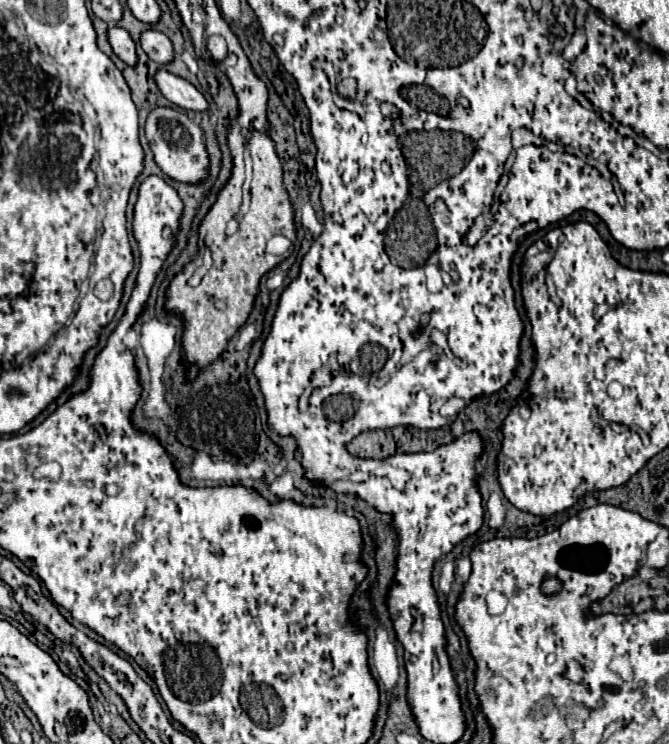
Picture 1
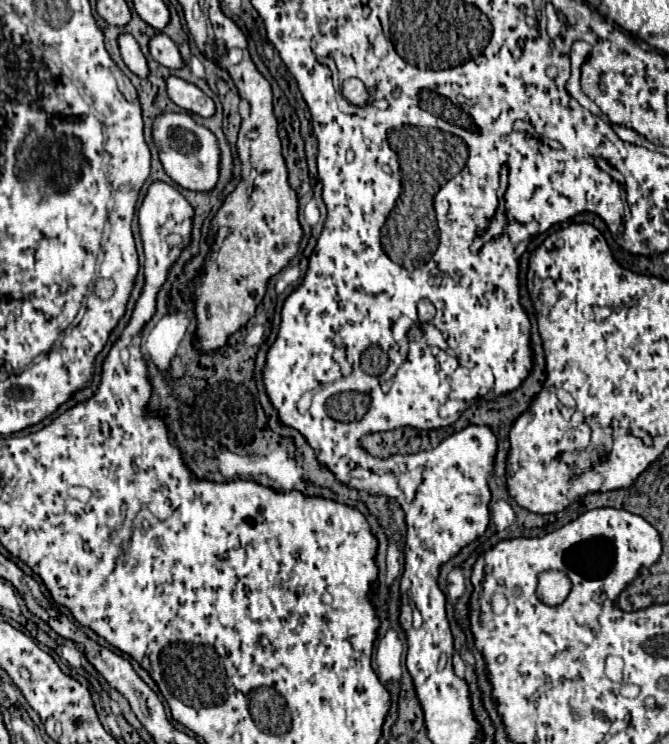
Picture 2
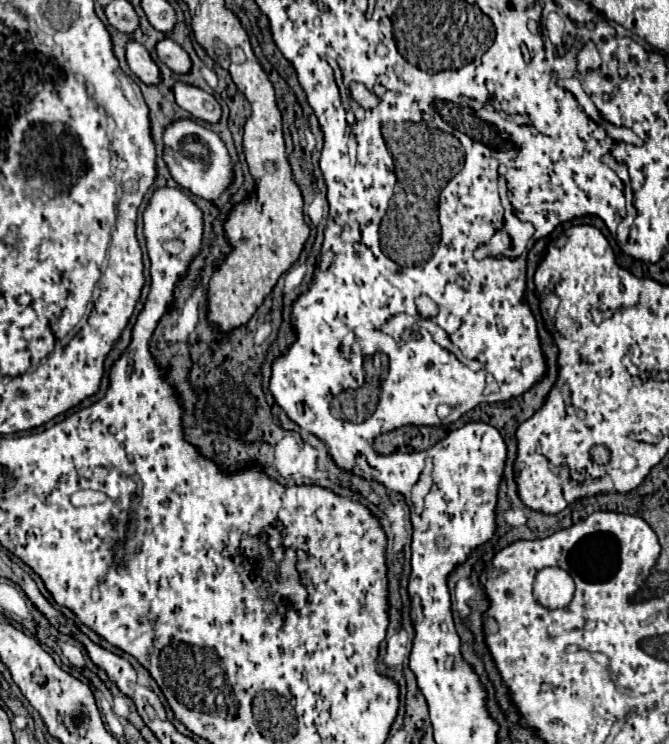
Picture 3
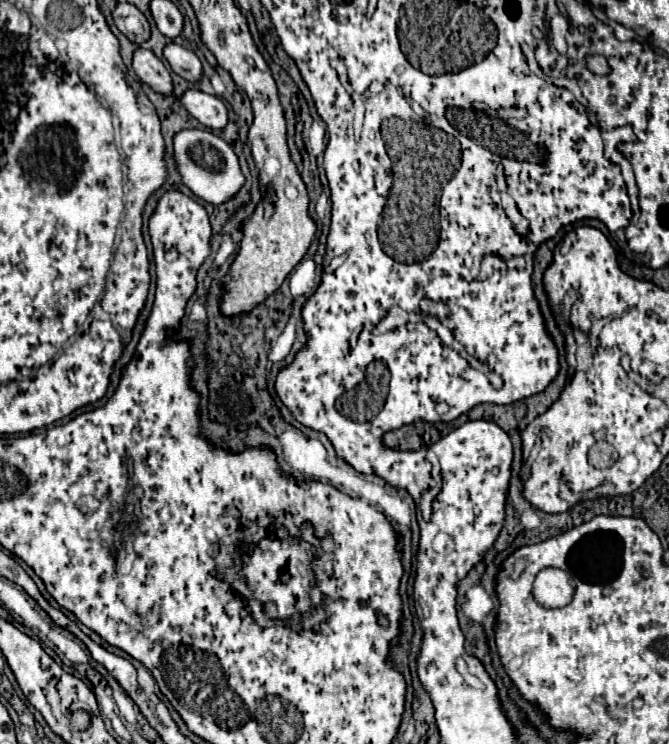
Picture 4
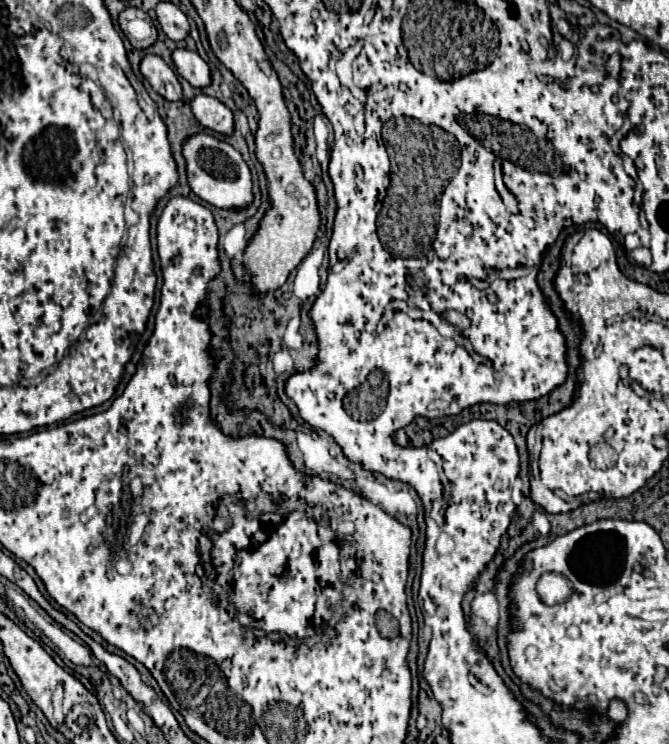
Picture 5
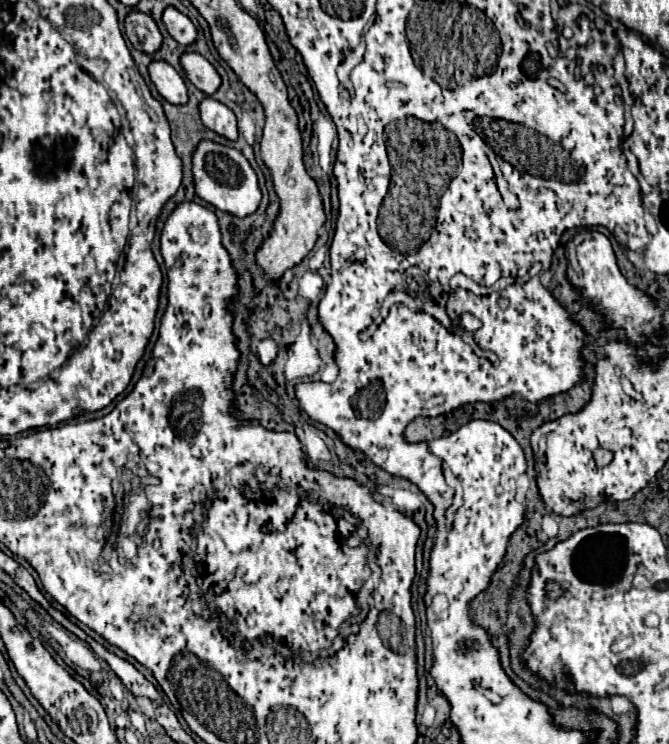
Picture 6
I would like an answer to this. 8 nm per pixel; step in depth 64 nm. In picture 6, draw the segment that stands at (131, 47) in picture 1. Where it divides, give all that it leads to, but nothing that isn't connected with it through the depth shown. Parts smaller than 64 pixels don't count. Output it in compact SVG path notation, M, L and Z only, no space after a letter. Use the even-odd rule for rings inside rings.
M152 62L150 64L150 78L158 92L170 102L170 104L186 104L188 102L188 88L184 78L166 62Z

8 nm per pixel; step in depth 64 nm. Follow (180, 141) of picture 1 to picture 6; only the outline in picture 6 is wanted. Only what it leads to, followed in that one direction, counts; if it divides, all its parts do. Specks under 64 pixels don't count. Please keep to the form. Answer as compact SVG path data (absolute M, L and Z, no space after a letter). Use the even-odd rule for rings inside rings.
M206 142L198 144L194 158L194 184L196 184L196 194L206 200L208 204L212 204L214 208L228 212L232 216L244 218L250 216L258 210L260 202L262 202L262 190L258 186L258 176L254 172L254 168L250 166L250 162L236 150L236 148L228 148L216 142Z

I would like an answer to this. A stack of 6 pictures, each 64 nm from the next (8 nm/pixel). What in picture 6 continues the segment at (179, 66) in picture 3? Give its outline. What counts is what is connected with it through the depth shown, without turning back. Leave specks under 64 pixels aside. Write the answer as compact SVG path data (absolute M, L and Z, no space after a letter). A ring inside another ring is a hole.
M188 52L180 58L180 62L182 62L182 68L186 70L186 76L190 78L190 82L198 90L202 90L208 96L218 92L218 88L222 84L222 78L216 72L216 68L204 56L200 56L196 52Z

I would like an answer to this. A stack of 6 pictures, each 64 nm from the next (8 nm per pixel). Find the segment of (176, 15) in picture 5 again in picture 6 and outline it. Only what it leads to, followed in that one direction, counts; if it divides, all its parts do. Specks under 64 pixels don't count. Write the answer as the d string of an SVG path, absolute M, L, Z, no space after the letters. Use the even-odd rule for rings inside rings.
M168 6L164 10L164 26L170 32L170 36L182 46L190 46L198 38L198 30L192 24L192 20L188 16L184 16L182 12L178 12L176 8L172 8L172 6Z

